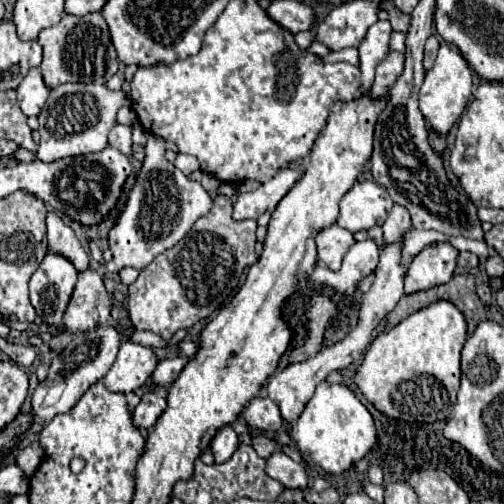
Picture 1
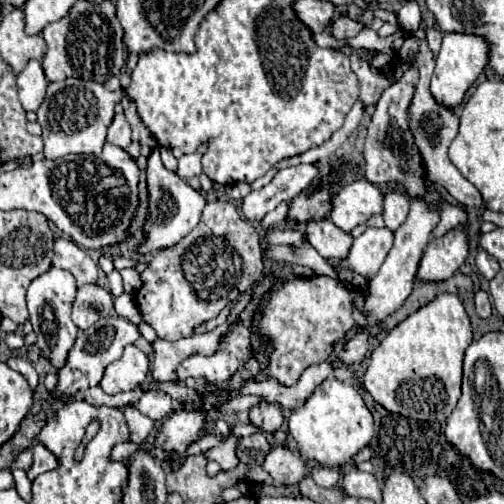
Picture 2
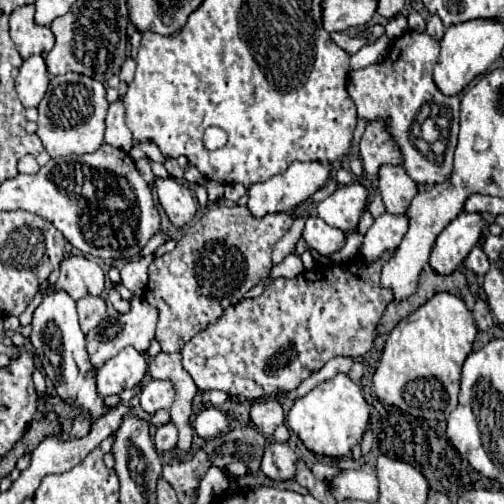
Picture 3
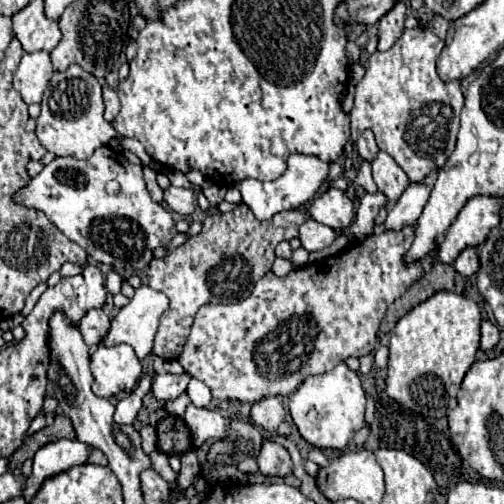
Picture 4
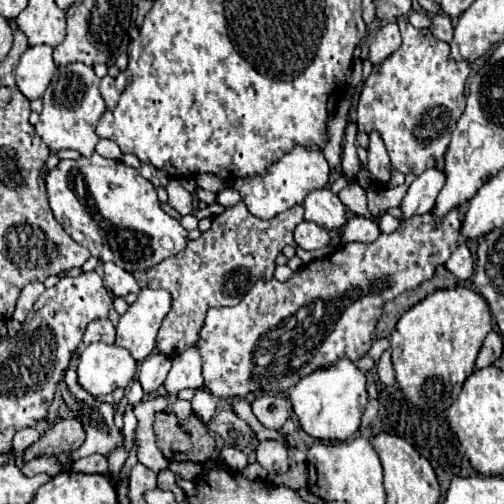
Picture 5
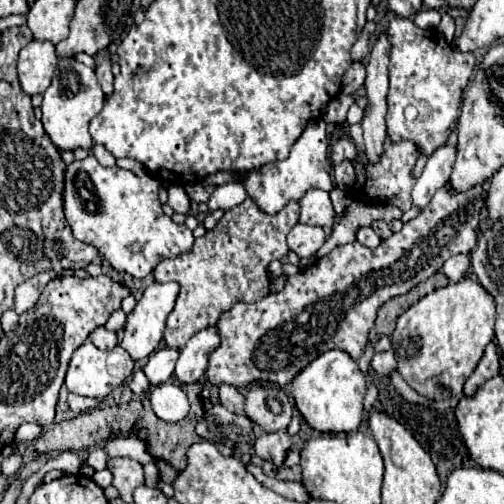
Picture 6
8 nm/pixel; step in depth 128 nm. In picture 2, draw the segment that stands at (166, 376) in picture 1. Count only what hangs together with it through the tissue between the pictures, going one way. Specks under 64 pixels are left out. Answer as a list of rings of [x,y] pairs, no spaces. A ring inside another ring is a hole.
[[[236,324],[236,328],[220,342],[218,350],[212,356],[208,356],[208,358],[204,358],[204,356],[190,356],[190,358],[186,358],[186,360],[182,360],[178,364],[176,374],[182,380],[184,378],[206,378],[212,384],[214,382],[216,384],[224,384],[252,356],[250,348],[252,348],[252,328],[248,328],[244,324]]]

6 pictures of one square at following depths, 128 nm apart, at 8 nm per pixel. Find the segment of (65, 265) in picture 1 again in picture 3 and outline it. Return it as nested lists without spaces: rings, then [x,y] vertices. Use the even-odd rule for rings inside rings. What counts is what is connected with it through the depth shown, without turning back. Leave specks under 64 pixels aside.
[[[54,270],[48,276],[48,286],[42,290],[42,302],[38,304],[38,308],[32,314],[30,340],[32,340],[34,352],[38,354],[42,362],[44,372],[56,386],[58,396],[62,396],[66,404],[76,404],[84,412],[90,412],[94,418],[98,418],[104,414],[106,406],[96,392],[96,376],[88,362],[84,332],[80,330],[78,316],[76,316],[76,302],[64,290],[56,286],[58,277],[58,270]]]

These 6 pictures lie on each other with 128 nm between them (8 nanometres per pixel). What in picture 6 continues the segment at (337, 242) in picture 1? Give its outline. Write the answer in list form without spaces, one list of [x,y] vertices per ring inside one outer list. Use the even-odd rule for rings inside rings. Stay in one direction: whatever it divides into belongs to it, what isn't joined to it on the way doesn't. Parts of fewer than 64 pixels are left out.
[[[298,222],[290,232],[288,232],[288,246],[294,250],[300,258],[310,258],[318,252],[318,248],[324,244],[326,234],[318,226],[308,226]]]

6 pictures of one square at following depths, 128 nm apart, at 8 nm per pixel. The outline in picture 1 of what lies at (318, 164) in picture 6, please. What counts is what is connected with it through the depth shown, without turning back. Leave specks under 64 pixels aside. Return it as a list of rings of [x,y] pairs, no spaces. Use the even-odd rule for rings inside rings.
[[[284,168],[272,180],[264,182],[258,190],[238,194],[238,198],[234,202],[232,218],[234,220],[246,220],[246,218],[256,220],[260,214],[272,212],[300,176],[302,176],[302,170]]]

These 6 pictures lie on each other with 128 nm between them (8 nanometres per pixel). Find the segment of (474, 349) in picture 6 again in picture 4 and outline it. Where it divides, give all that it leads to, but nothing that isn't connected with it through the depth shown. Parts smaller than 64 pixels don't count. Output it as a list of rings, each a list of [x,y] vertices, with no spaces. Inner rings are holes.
[[[436,292],[412,308],[390,334],[384,392],[422,416],[446,416],[456,406],[462,378],[474,364],[474,354],[480,346],[480,320],[478,304],[454,292]]]

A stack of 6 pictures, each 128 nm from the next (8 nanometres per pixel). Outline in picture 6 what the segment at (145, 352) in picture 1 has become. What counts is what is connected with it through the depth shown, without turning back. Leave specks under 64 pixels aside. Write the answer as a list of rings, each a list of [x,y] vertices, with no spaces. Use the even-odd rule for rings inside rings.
[[[86,340],[72,356],[68,372],[66,372],[66,386],[70,392],[80,396],[108,396],[114,388],[118,388],[122,382],[126,382],[134,372],[134,360],[128,356],[128,352],[122,346],[116,346],[112,350],[100,350],[90,340]]]

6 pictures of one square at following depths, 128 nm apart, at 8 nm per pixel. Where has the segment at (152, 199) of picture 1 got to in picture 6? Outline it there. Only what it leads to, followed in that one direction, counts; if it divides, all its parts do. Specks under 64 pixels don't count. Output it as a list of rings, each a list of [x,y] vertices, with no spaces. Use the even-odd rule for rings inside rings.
[[[174,184],[168,186],[168,204],[172,206],[174,212],[188,214],[190,210],[190,198],[182,186],[174,186]]]

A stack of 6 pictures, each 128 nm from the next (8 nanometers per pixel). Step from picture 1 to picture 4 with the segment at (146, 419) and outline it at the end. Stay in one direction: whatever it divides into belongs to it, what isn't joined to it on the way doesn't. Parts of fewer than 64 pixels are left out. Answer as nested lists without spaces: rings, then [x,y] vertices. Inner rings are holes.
[[[154,374],[150,394],[154,396],[154,400],[164,404],[186,392],[188,380],[190,380],[188,374]]]

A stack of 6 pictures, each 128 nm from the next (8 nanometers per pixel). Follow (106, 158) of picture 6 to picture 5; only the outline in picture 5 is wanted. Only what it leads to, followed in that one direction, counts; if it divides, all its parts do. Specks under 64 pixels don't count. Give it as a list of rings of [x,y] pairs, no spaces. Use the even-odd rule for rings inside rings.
[[[100,140],[100,142],[98,142],[98,146],[96,146],[96,152],[98,152],[98,154],[102,154],[104,158],[114,158],[114,160],[118,160],[118,158],[122,156],[122,152],[120,152],[118,144],[116,144],[116,142],[112,142],[112,140]]]

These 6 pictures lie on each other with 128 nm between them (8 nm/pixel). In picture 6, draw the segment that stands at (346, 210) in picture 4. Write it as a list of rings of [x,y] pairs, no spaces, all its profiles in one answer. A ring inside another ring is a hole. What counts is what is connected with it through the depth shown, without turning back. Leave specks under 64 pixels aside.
[[[312,188],[304,194],[304,198],[300,200],[300,206],[302,206],[300,222],[320,226],[320,228],[332,228],[334,226],[336,212],[332,208],[328,192]]]

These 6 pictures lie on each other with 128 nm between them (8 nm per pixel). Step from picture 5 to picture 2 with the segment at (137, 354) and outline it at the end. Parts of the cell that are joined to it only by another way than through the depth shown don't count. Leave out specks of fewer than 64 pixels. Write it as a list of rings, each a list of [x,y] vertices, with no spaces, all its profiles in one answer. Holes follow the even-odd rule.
[[[100,318],[94,326],[88,330],[80,330],[78,338],[72,346],[72,352],[68,352],[68,364],[56,372],[58,384],[54,388],[56,396],[72,396],[80,390],[96,386],[108,364],[116,362],[122,356],[122,348],[128,344],[134,344],[138,340],[138,326],[128,322],[126,318]]]

